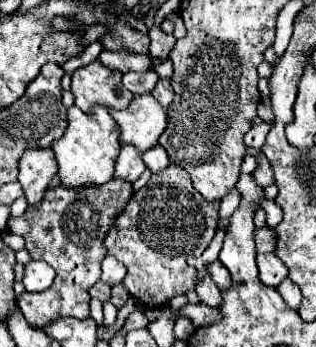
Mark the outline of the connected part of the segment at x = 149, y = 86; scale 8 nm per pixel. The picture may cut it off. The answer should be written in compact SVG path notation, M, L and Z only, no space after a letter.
M151 70L151 72L129 72L129 74L123 74L123 84L125 84L125 88L129 88L129 90L133 90L137 96L139 94L145 94L145 92L151 92L153 88L155 88L155 84L157 84L157 80L159 80L159 76L155 74L155 70Z

